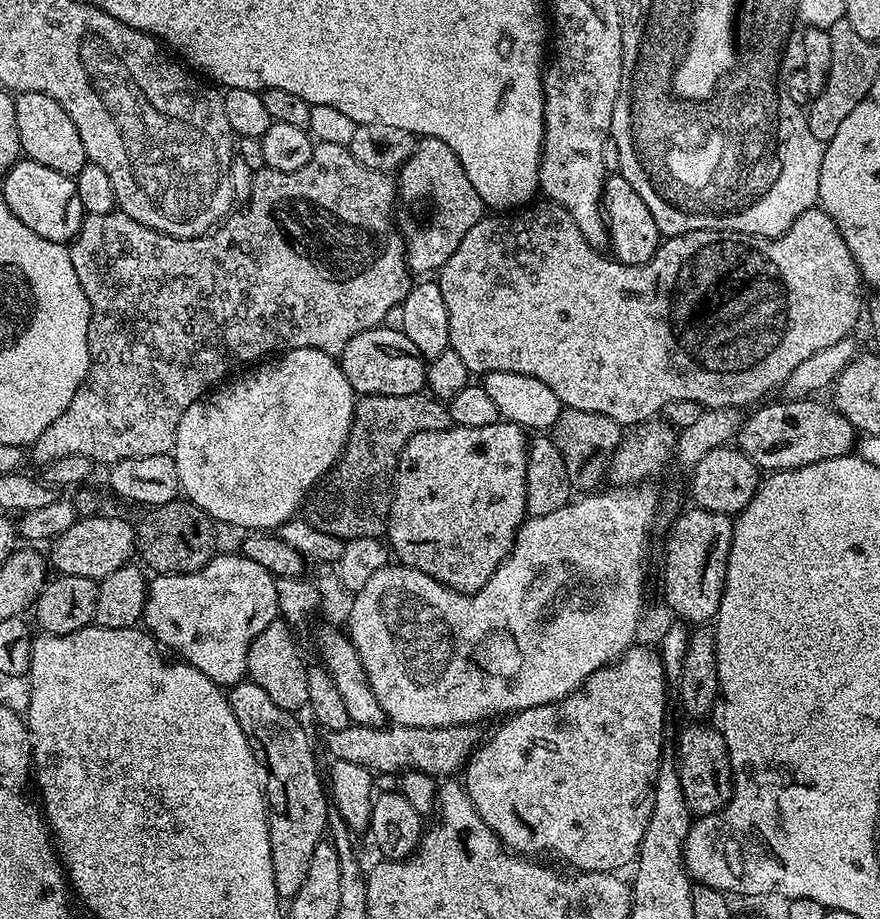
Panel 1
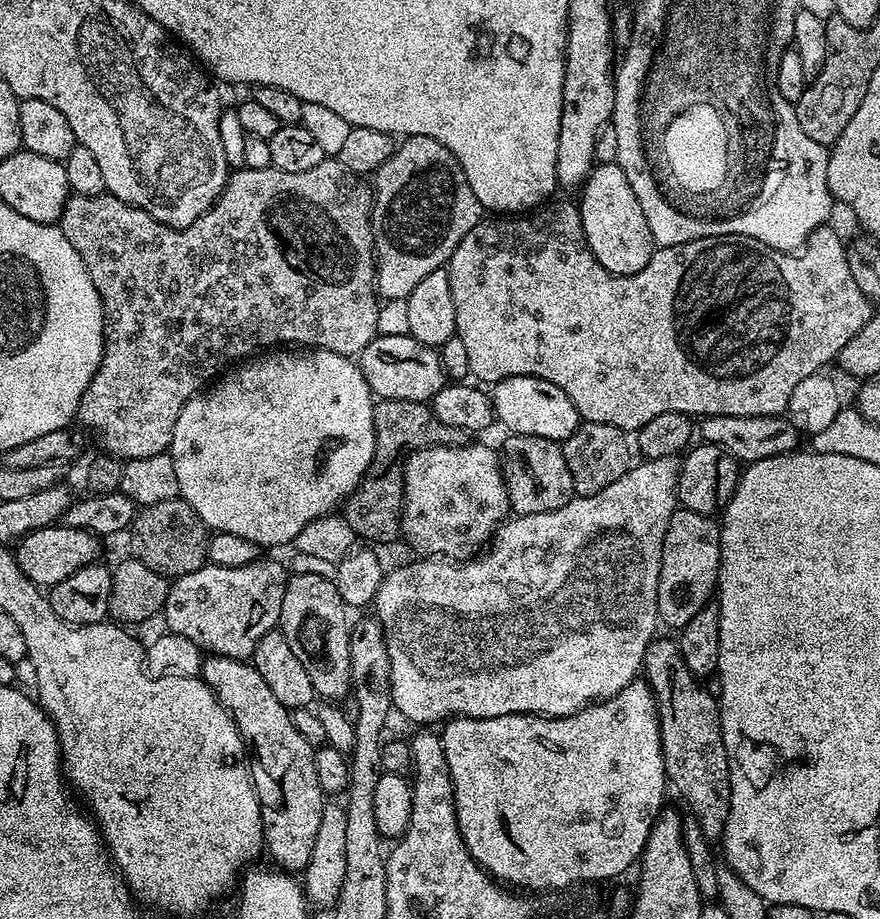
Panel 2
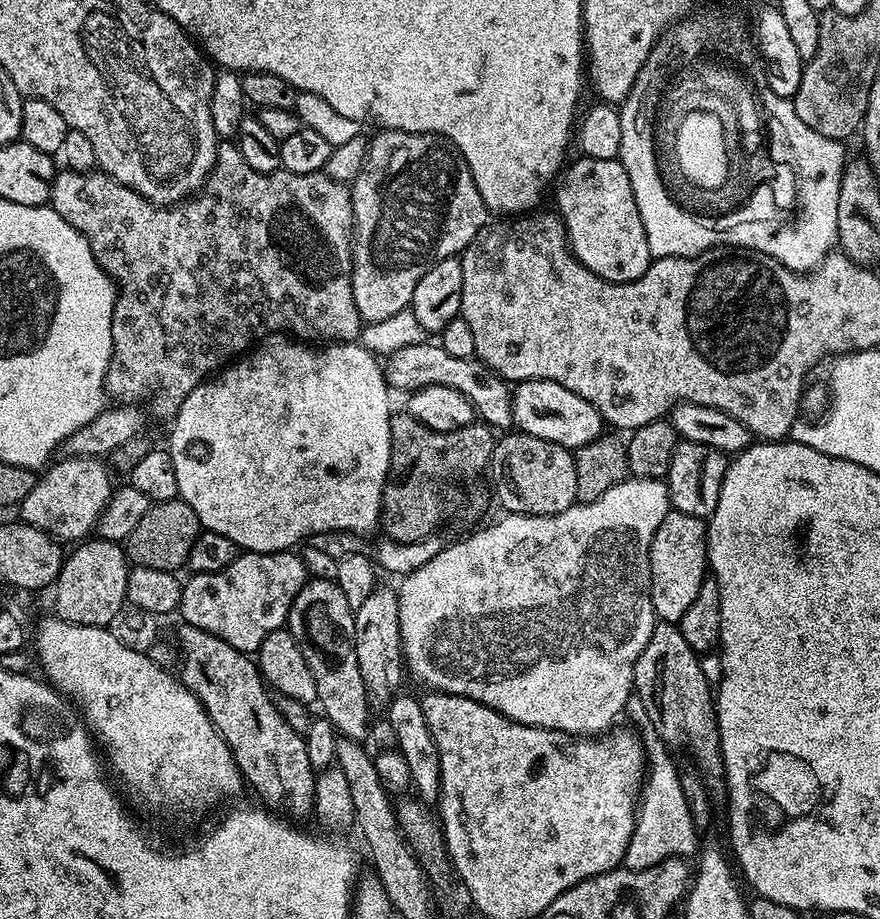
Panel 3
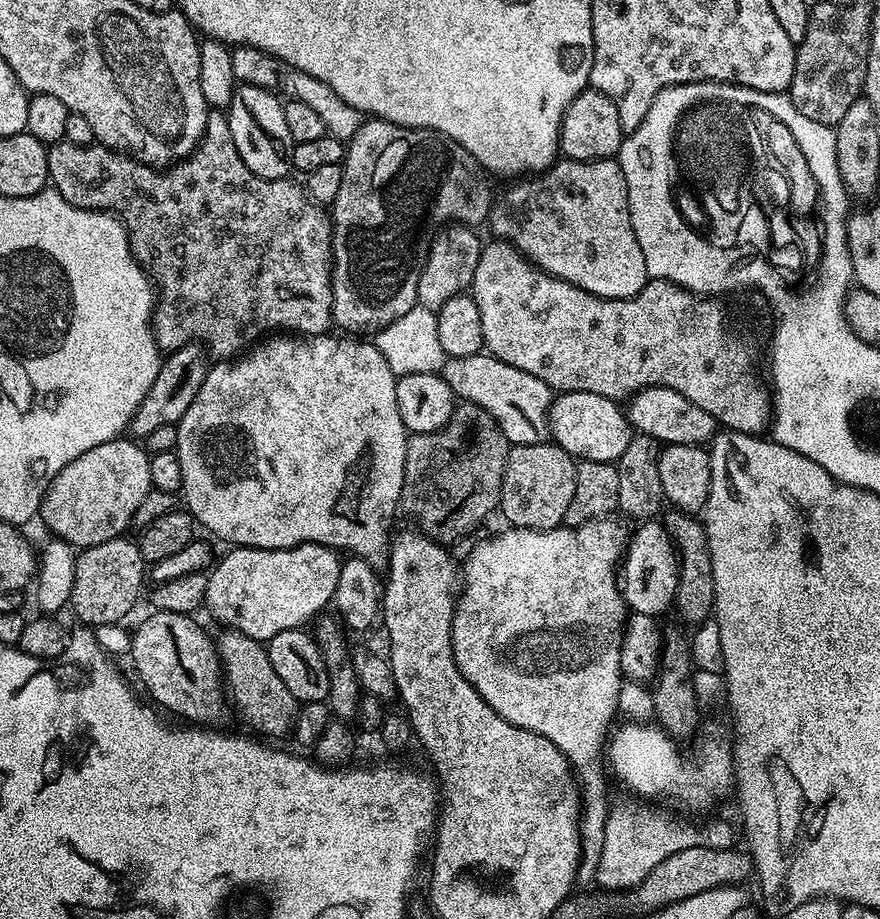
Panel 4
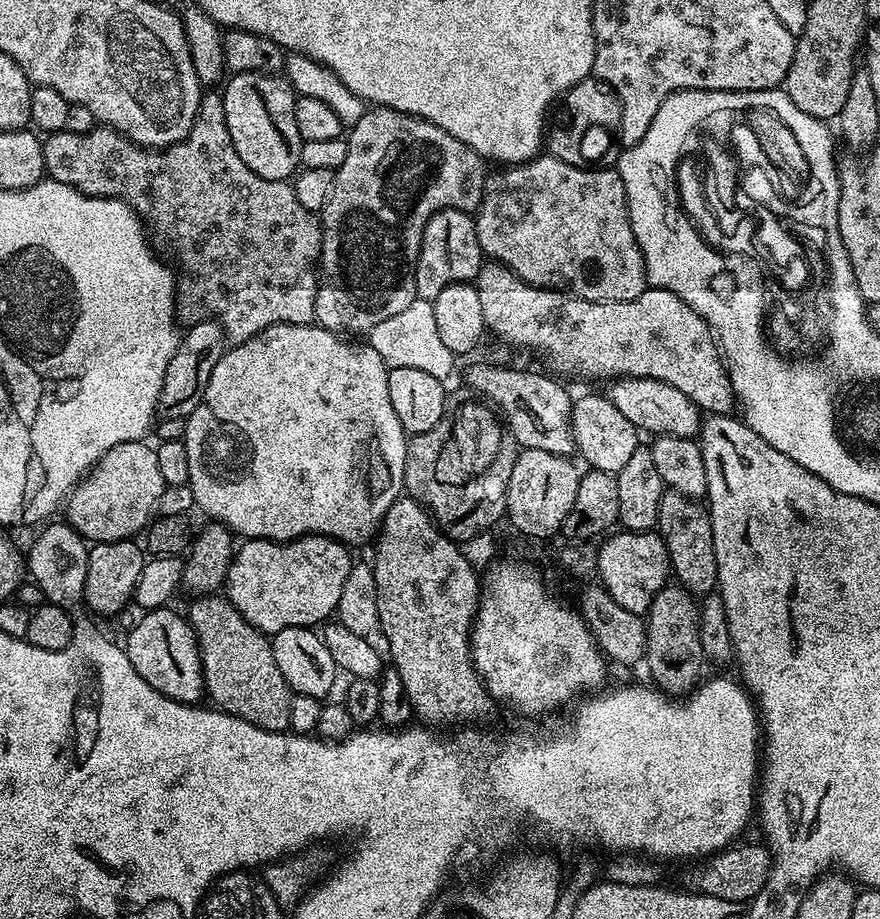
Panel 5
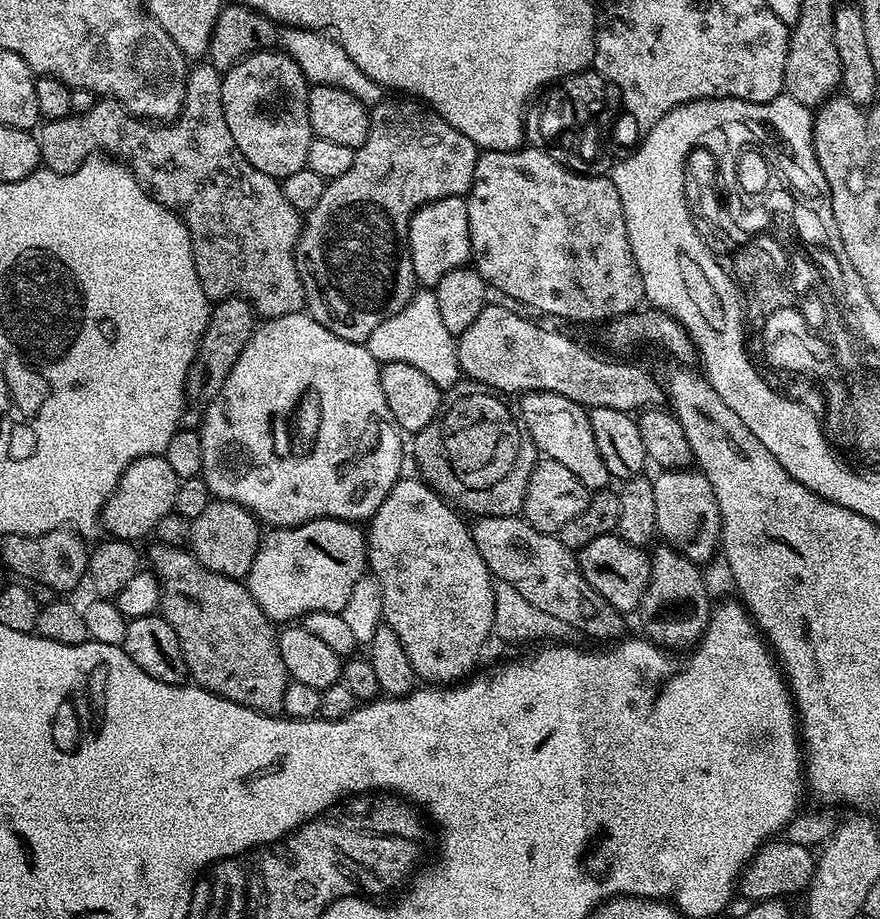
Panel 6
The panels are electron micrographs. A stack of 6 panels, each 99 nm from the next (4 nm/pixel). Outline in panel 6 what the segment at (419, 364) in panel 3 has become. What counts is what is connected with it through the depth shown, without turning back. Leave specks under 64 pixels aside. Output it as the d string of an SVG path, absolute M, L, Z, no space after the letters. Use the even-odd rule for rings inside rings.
M525 392L519 400L518 416L522 421L523 431L529 441L532 439L536 443L541 457L562 462L562 466L566 466L566 470L577 476L589 490L604 490L609 487L610 477L606 462L602 462L602 454L598 454L598 442L594 442L589 409L553 392Z

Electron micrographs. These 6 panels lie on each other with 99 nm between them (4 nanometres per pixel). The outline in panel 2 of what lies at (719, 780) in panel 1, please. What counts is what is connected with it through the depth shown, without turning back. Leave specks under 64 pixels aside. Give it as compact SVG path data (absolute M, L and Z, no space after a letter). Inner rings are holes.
M653 639L644 655L643 679L647 680L650 690L656 699L658 722L660 723L660 741L664 755L664 775L667 783L672 784L684 795L688 803L687 811L696 817L704 828L705 838L716 842L723 837L724 827L730 814L730 798L734 791L734 781L730 774L726 746L722 738L720 725L720 706L715 695L712 696L703 688L701 681L686 666L680 653L679 643L675 639Z

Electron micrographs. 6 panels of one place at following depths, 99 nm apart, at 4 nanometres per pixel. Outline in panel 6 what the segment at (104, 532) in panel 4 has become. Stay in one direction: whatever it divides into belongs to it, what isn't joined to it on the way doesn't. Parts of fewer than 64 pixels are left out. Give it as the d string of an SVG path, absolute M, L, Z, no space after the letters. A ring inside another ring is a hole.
M163 455L143 456L127 467L112 496L101 512L103 527L110 529L109 535L129 542L139 541L148 532L153 533L160 520L173 513L177 500L179 480Z

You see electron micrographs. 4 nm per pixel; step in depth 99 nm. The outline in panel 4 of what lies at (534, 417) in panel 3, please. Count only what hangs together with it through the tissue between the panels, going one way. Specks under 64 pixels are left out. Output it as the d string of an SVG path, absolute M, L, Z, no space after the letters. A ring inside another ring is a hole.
M562 392L548 405L548 431L559 448L565 448L573 458L611 463L619 460L622 450L631 442L634 429L628 423L625 409L617 401L602 398L602 394Z

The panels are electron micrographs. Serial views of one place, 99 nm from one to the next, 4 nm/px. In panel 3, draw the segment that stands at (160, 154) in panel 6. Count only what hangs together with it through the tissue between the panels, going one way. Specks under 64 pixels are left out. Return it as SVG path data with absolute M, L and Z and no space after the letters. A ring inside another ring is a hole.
M220 142L216 146L216 164L212 167L212 173L204 180L199 193L178 204L161 206L150 202L142 198L142 194L122 186L113 176L99 170L60 170L52 180L50 207L62 214L62 218L66 218L66 222L70 222L74 230L84 235L101 270L116 283L116 305L112 319L112 361L104 387L107 395L111 399L113 396L116 399L113 401L120 404L140 406L145 403L143 400L152 400L153 406L162 415L172 418L190 394L190 390L204 383L205 379L217 370L223 369L233 358L247 353L261 338L273 334L291 334L304 342L352 342L361 335L362 321L352 297L352 193L348 184L331 180L323 171L310 174L294 174L283 170L259 172L246 166L246 158L242 158L235 143Z

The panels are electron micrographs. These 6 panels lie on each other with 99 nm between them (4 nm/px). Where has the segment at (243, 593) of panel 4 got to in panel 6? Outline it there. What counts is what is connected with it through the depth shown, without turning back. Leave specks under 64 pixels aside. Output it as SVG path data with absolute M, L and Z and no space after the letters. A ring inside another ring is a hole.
M322 518L291 530L272 530L261 539L250 566L248 592L273 622L296 622L310 612L343 613L354 582L366 574L368 537L359 523Z

